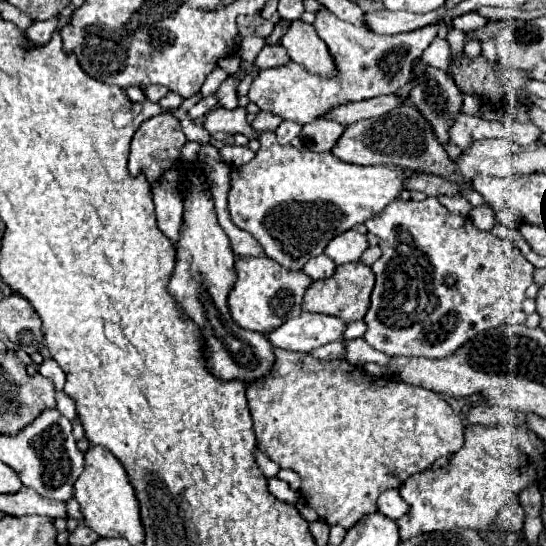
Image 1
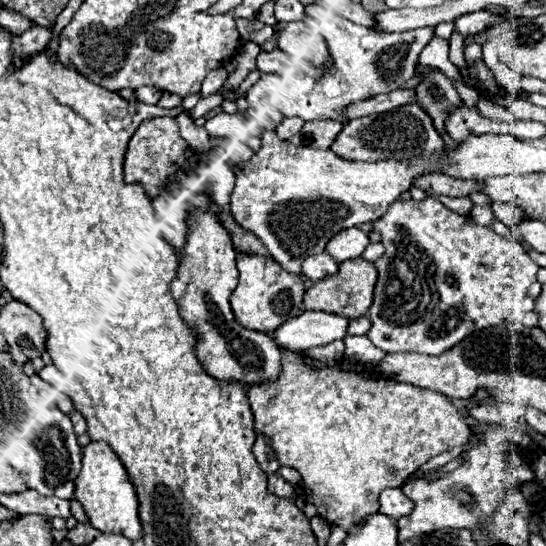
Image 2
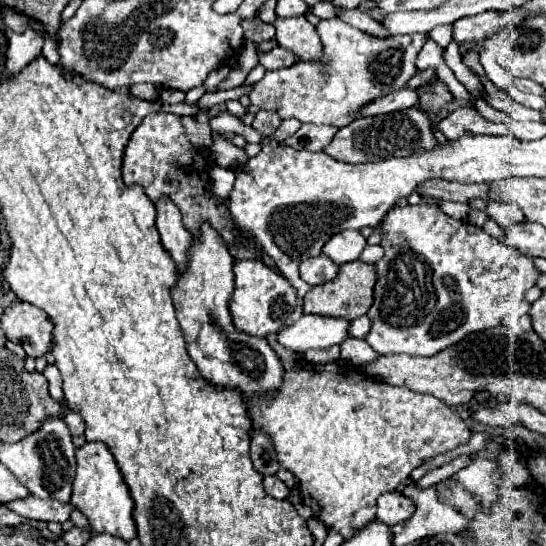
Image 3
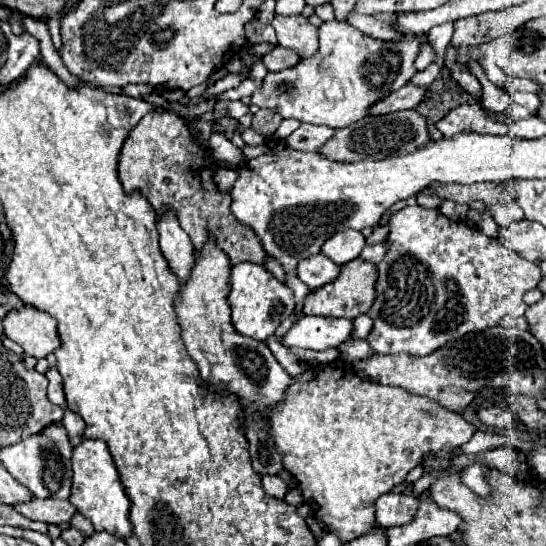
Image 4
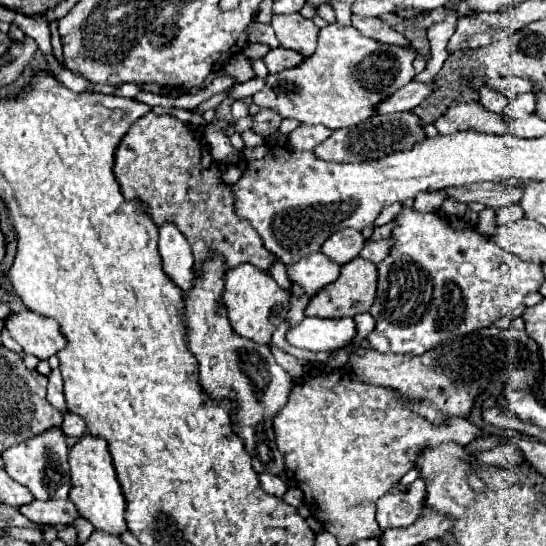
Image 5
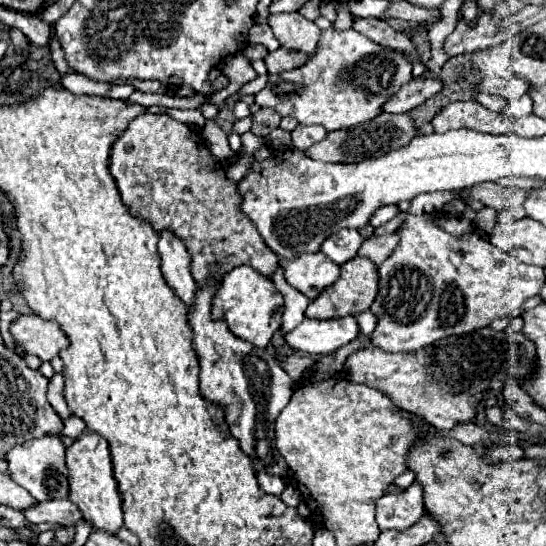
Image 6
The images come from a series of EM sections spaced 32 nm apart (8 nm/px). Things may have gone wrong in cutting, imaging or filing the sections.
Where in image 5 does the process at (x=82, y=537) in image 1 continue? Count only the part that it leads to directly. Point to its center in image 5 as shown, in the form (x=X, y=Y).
(x=69, y=536)

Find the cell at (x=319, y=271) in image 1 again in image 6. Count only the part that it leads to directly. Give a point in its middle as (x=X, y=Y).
(x=312, y=273)

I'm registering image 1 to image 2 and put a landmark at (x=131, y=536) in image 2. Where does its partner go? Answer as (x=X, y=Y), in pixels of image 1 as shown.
(x=129, y=539)

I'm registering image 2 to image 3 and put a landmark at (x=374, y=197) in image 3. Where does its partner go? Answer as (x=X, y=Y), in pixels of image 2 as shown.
(x=376, y=194)

